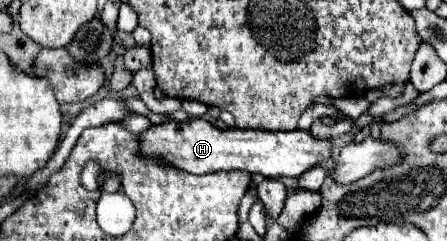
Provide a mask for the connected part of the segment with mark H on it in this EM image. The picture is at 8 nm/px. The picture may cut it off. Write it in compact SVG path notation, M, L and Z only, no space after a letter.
M190 119L190 121L170 121L162 125L152 125L146 133L140 135L140 151L146 157L162 157L164 161L176 165L178 169L184 169L194 175L206 175L206 173L218 173L218 171L248 171L248 173L260 173L264 177L298 177L310 167L322 163L330 155L330 141L318 141L312 139L306 131L262 131L262 129L218 129L206 119Z

